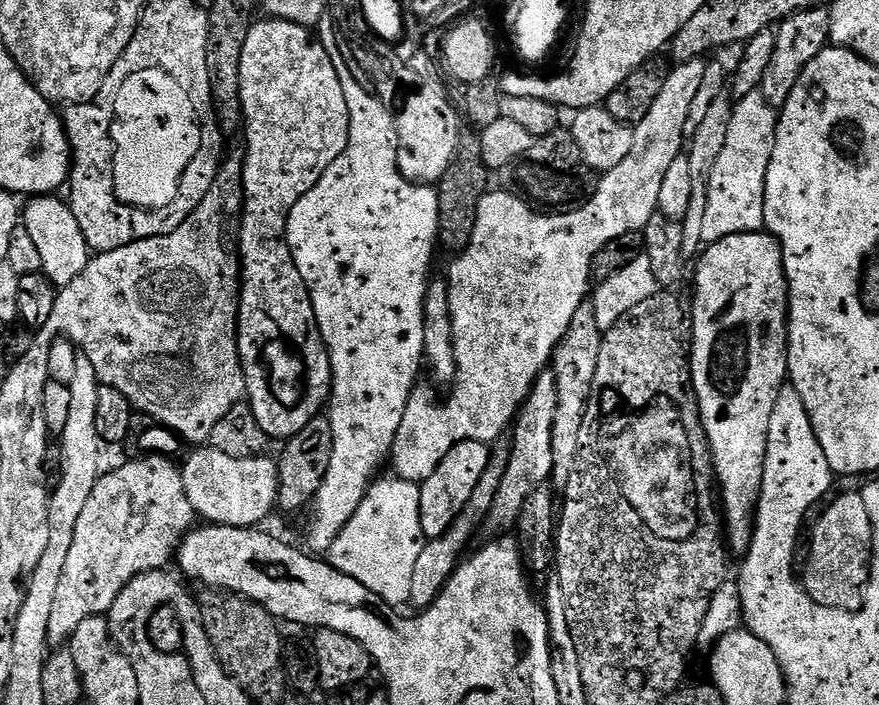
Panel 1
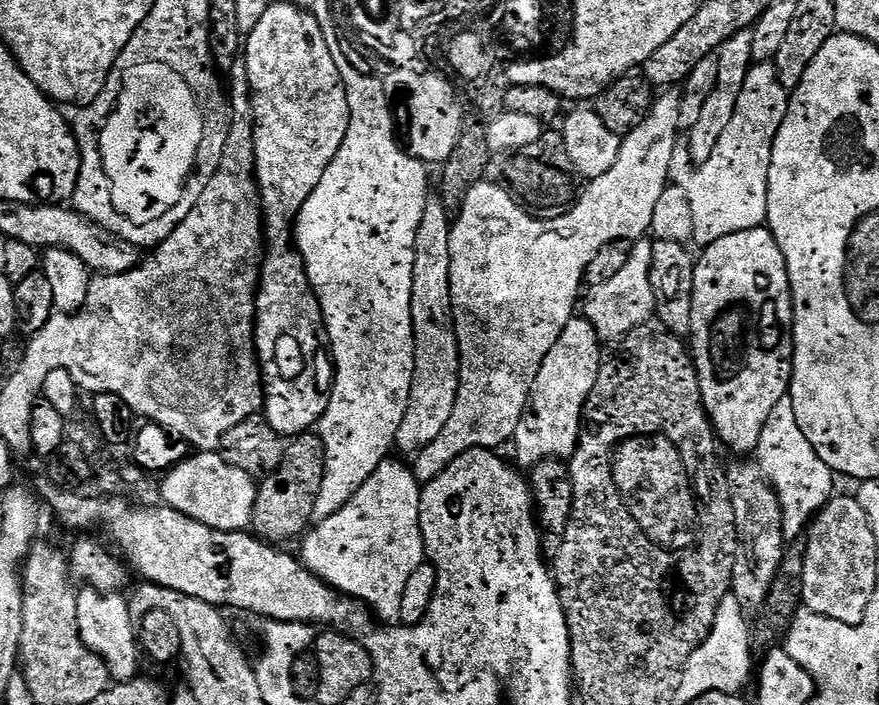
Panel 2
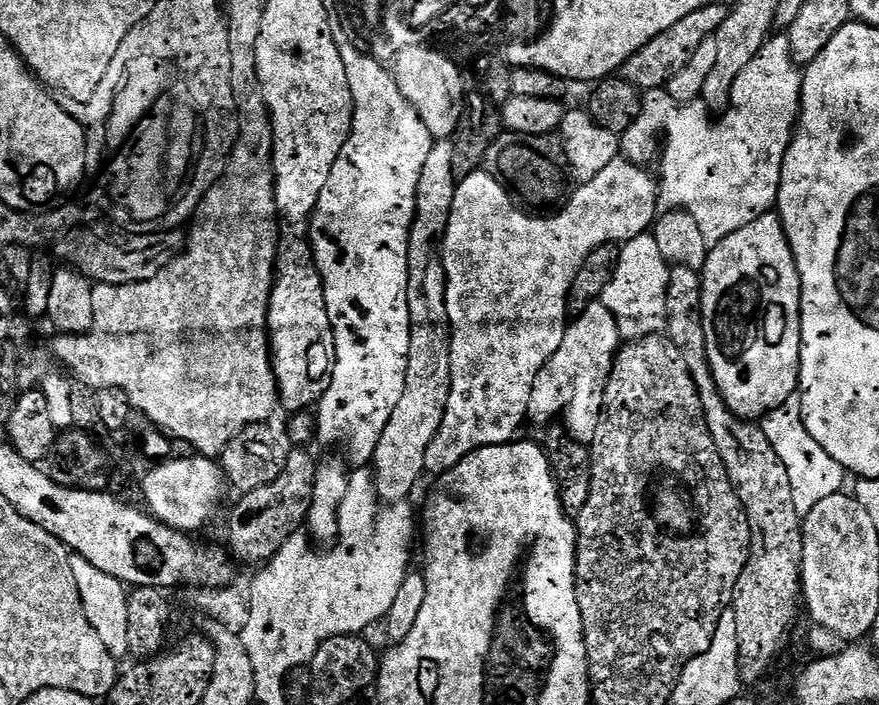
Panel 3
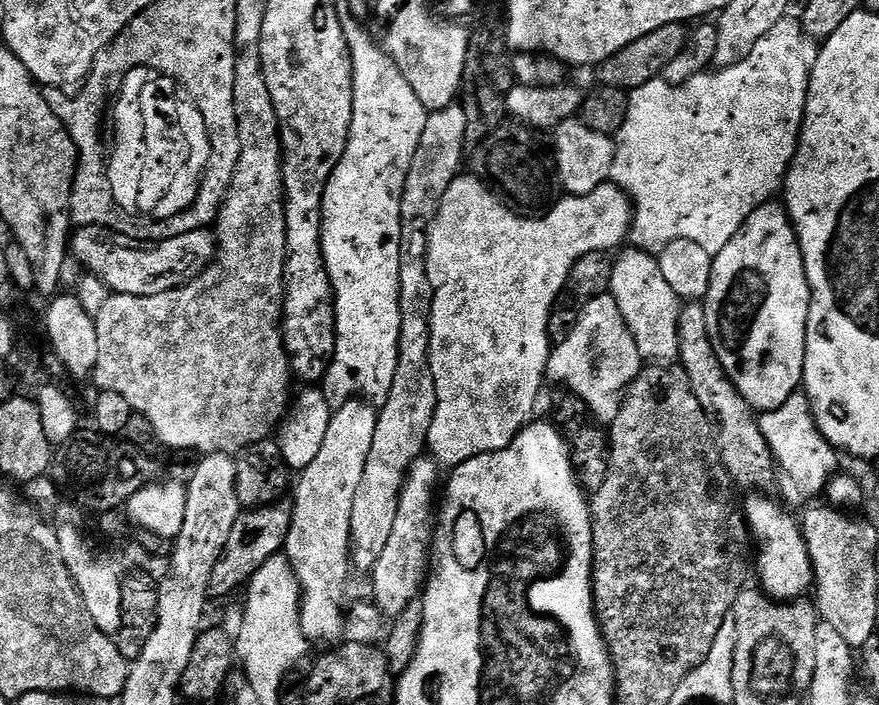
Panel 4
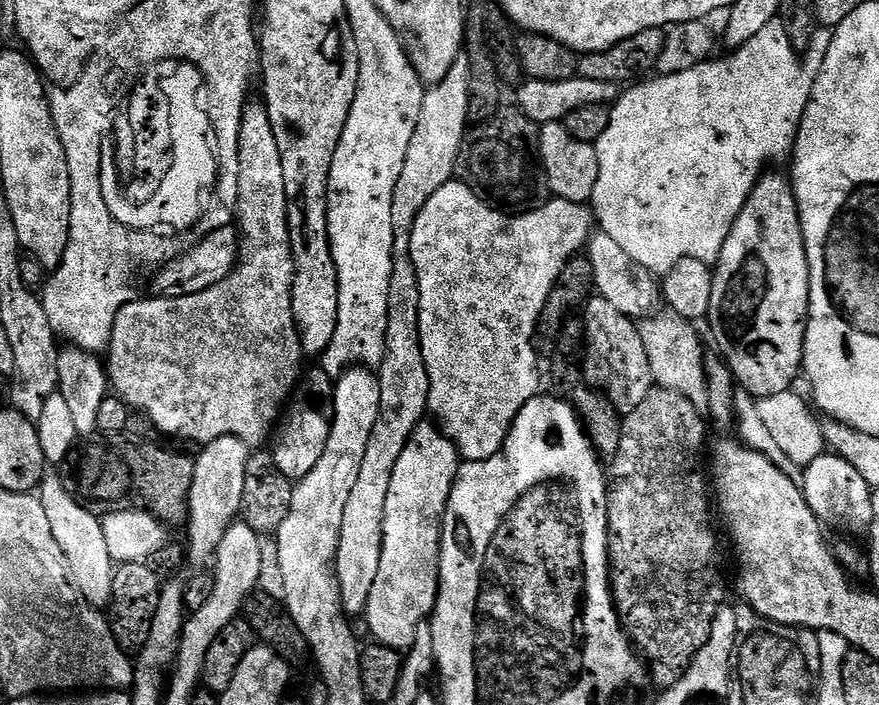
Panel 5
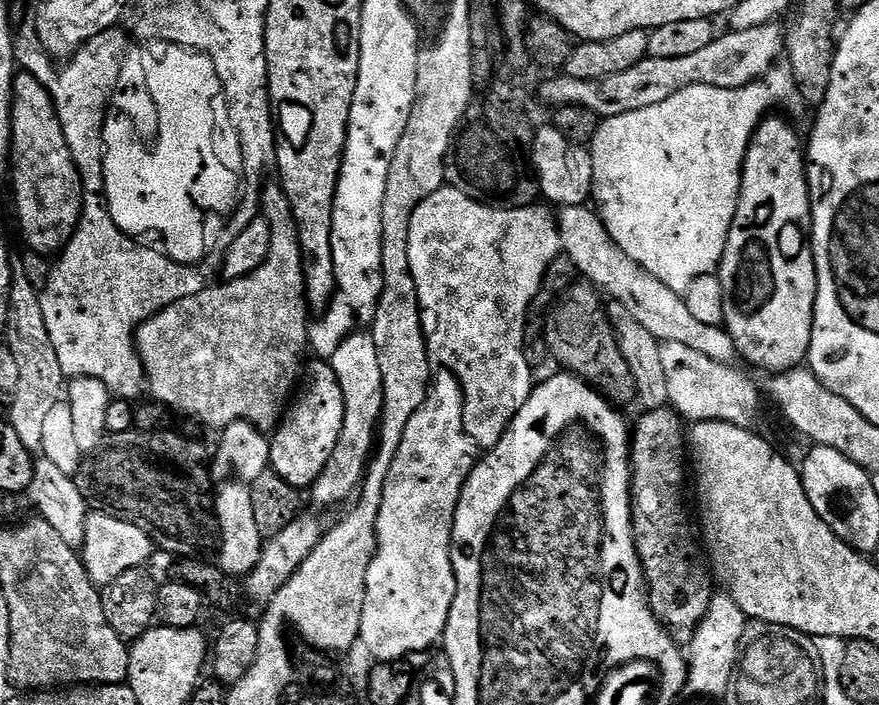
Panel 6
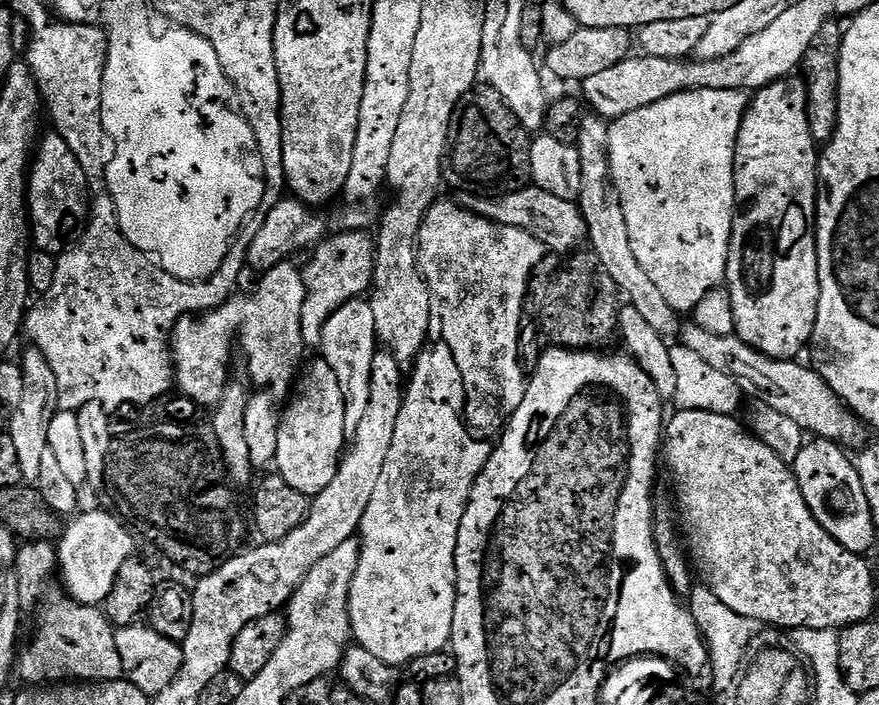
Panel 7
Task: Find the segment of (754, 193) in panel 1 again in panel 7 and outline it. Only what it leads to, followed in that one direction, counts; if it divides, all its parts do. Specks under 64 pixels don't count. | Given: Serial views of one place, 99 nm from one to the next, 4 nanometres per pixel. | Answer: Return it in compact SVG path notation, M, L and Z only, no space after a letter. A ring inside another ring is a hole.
M693 88L690 92L662 98L662 102L634 110L608 124L608 171L626 218L632 249L642 270L677 313L691 313L702 298L724 284L732 218L737 210L732 187L732 158L736 135L749 103L749 93L744 90L727 92Z

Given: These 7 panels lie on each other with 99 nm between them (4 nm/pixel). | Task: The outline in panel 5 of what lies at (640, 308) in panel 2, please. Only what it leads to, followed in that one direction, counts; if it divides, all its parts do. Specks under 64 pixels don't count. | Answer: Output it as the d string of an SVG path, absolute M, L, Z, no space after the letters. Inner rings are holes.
M653 314L641 321L638 327L642 334L642 346L646 346L646 358L650 358L652 379L661 388L669 388L694 402L694 406L704 410L707 402L706 354L700 345L700 336L689 321L675 314L660 316Z

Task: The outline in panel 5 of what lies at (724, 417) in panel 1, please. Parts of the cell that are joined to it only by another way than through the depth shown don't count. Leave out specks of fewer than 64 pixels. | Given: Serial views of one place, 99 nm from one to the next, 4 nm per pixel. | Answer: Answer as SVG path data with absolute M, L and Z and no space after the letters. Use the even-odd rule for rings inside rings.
M765 171L754 186L746 206L738 214L730 234L714 265L710 310L707 323L712 323L712 336L720 347L719 355L728 365L739 385L750 396L763 398L782 394L802 372L804 362L804 329L808 323L810 266L800 225L800 211L791 179L780 172Z

